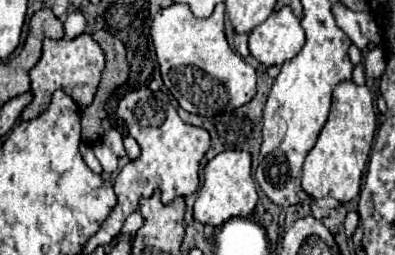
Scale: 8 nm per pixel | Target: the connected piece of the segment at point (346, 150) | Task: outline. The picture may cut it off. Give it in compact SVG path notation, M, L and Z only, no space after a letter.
M344 81L336 87L332 97L332 109L326 125L322 127L314 147L306 155L302 169L302 189L312 199L332 197L340 203L356 199L362 185L362 175L368 163L376 131L376 113L368 87L358 87L352 81Z

